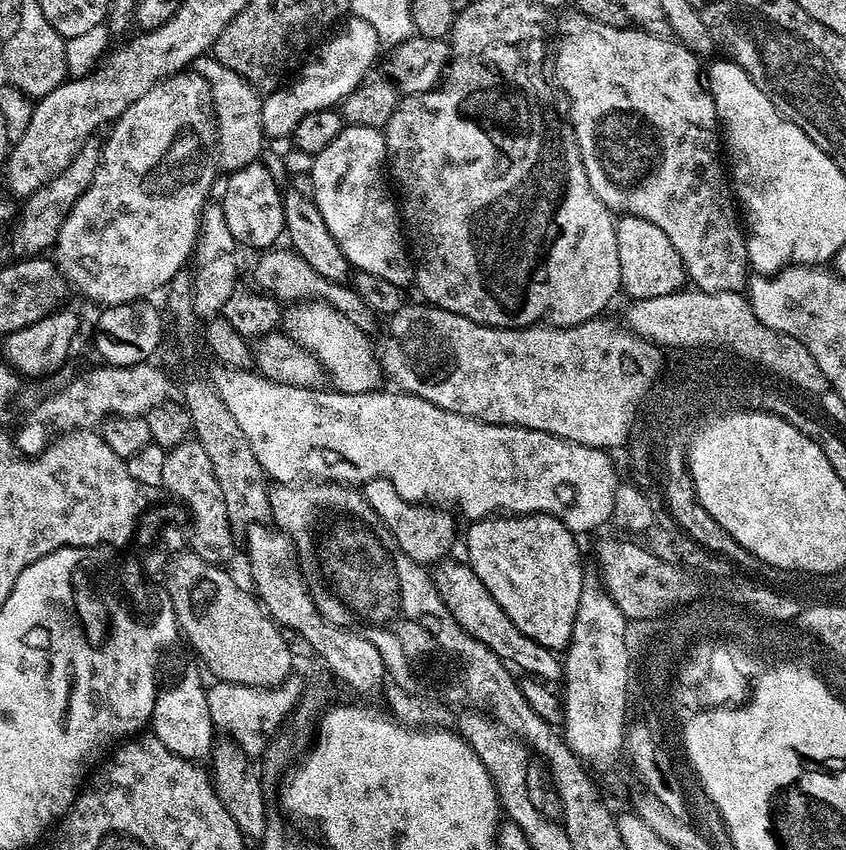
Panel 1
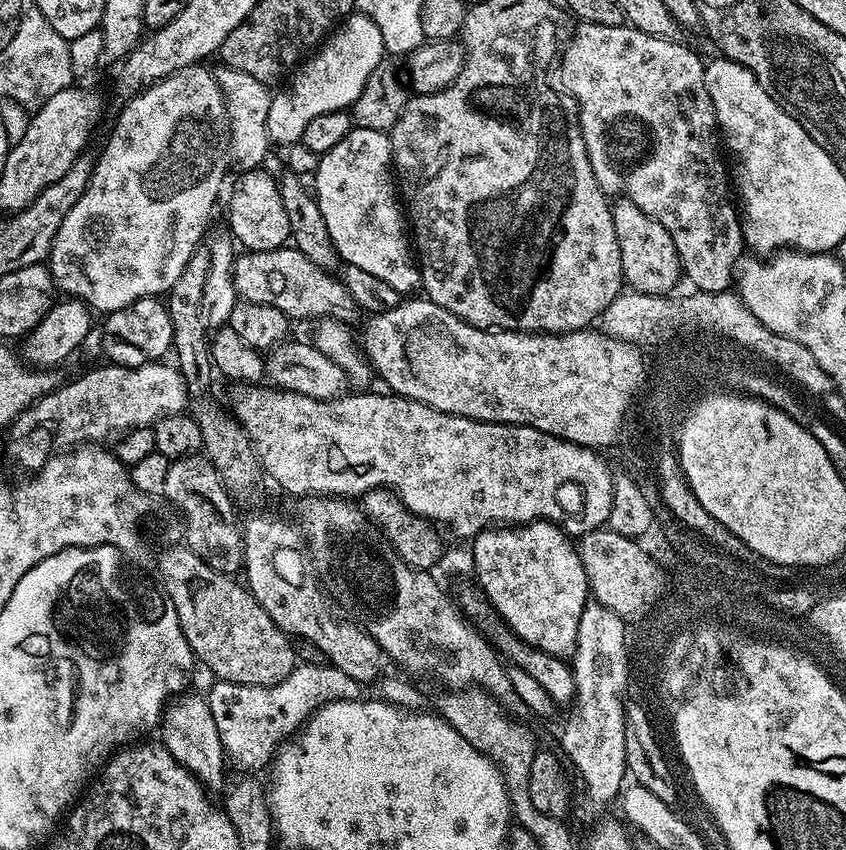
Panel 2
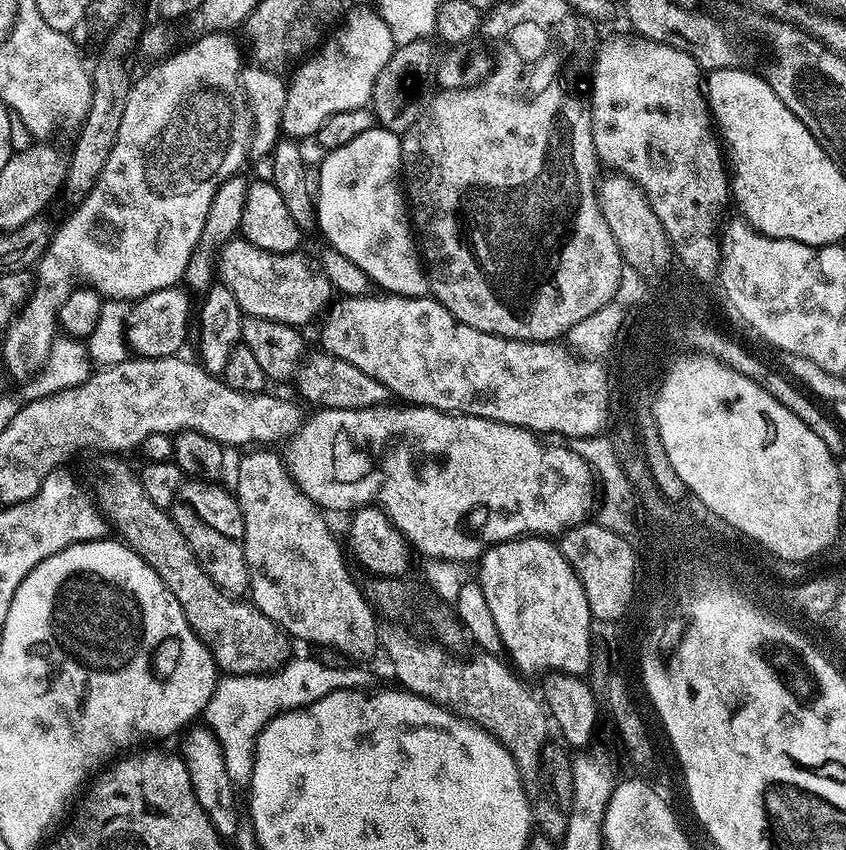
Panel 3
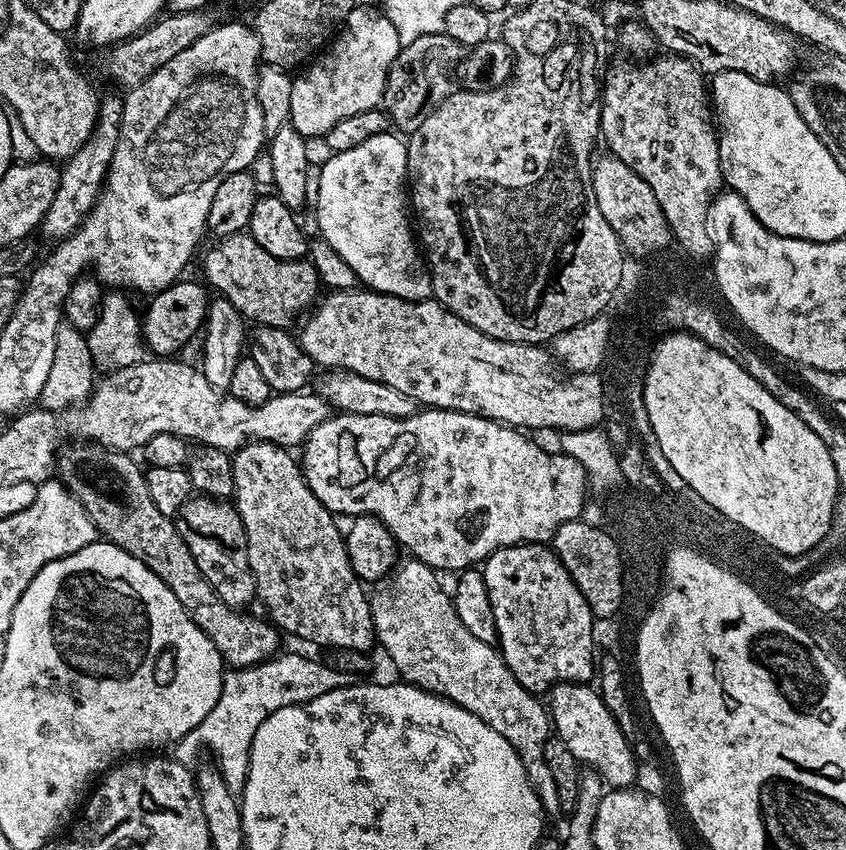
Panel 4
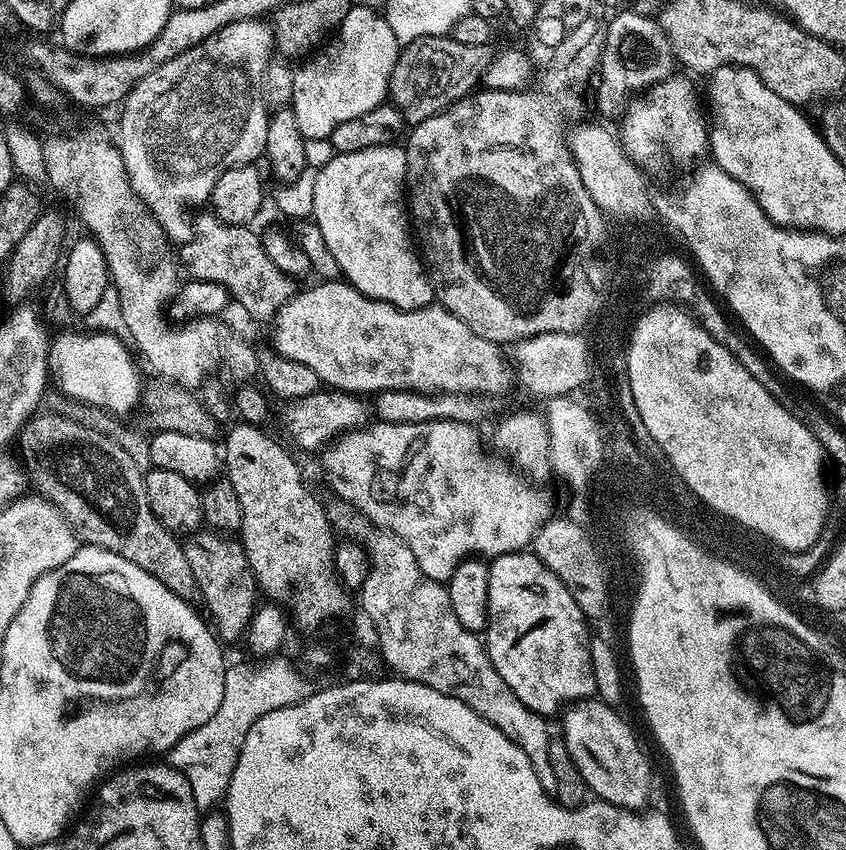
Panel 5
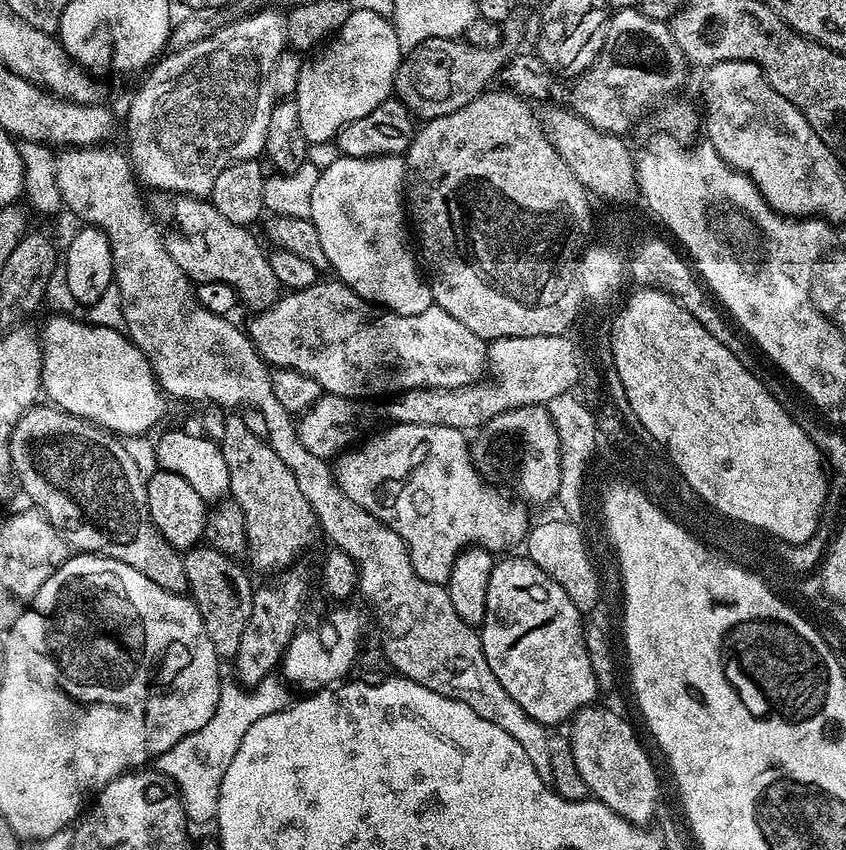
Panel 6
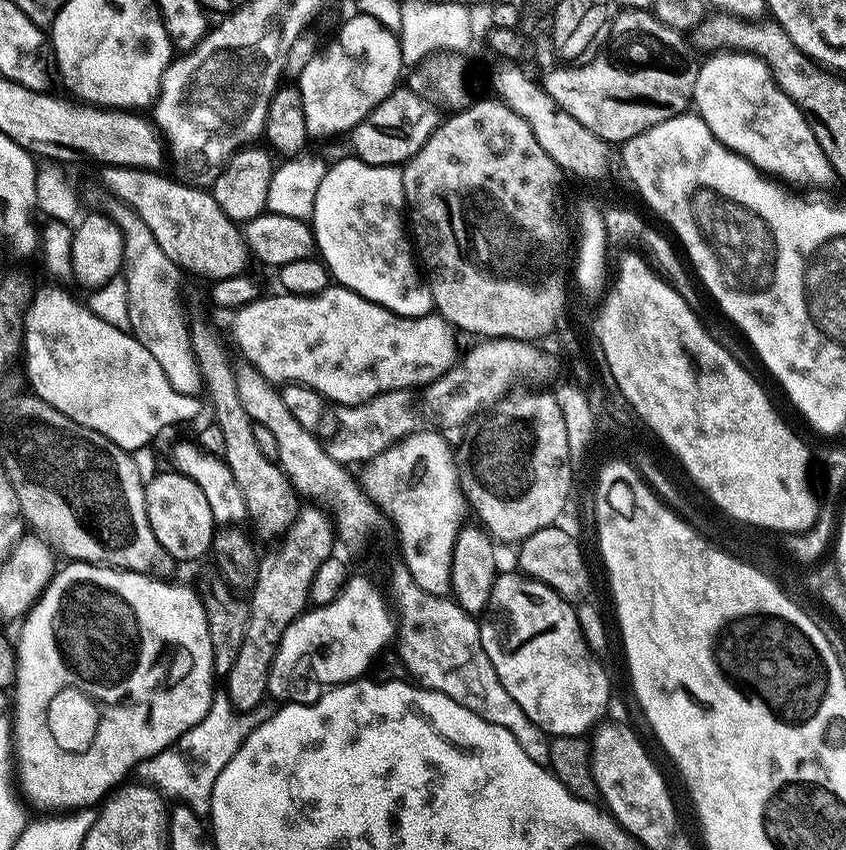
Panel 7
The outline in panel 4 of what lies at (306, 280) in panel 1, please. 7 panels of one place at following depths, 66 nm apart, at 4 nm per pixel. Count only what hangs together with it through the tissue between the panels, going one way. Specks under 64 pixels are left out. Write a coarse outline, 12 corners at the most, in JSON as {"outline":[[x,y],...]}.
{"outline":[[246,232],[204,256],[205,281],[244,319],[285,328],[319,297],[309,259]]}

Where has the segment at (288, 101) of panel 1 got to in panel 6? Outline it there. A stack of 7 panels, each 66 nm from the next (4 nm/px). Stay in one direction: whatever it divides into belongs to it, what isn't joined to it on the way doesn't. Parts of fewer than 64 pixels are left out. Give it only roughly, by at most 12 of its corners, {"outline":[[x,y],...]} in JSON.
{"outline":[[353,9],[294,93],[309,145],[389,99],[396,27]]}

